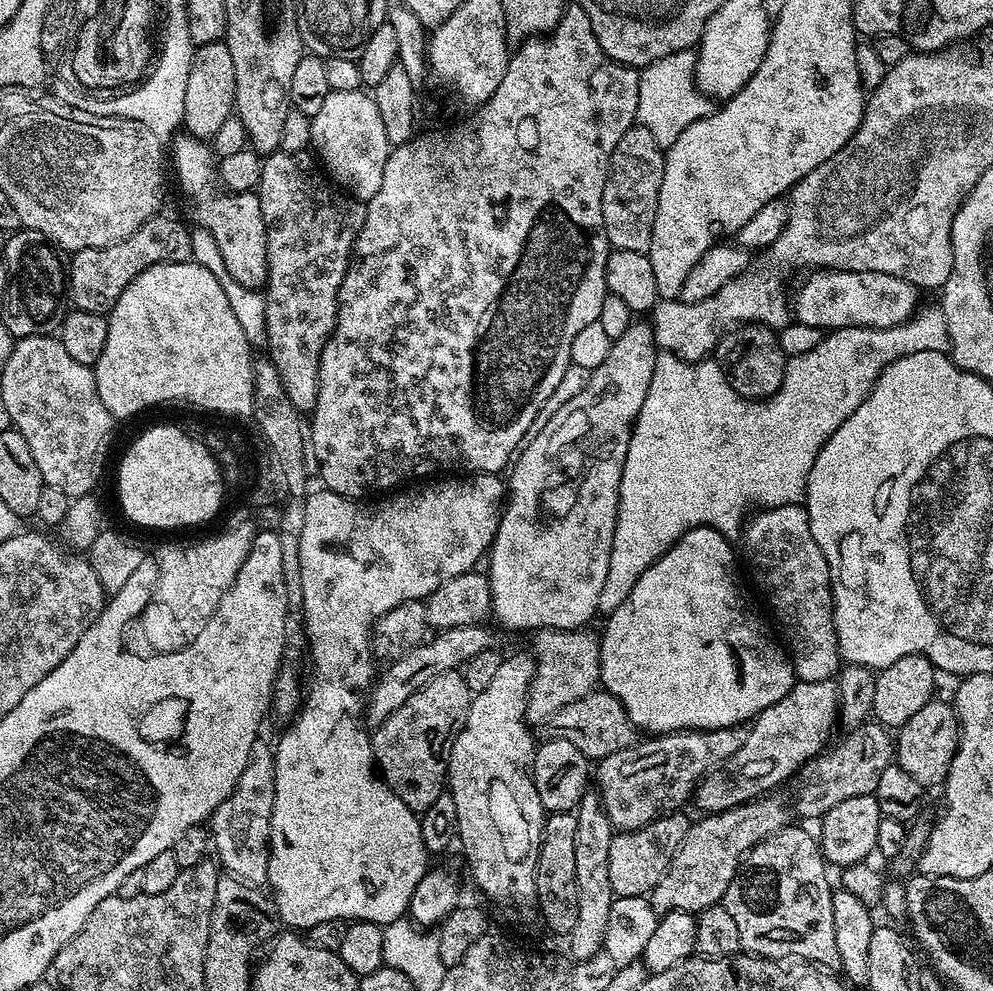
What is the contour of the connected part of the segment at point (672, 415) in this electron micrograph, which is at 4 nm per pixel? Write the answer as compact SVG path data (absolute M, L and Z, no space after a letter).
M921 307L918 314L910 317L906 323L890 326L889 328L834 328L820 339L812 350L807 351L806 354L798 354L791 357L785 366L784 380L780 384L776 395L759 402L749 402L745 397L739 396L731 388L731 384L724 376L724 371L719 363L713 362L711 359L689 362L679 360L677 356L673 356L670 352L660 352L656 358L654 378L650 382L650 390L646 394L646 402L642 402L642 410L636 419L635 428L632 429L632 441L624 459L624 469L620 479L620 510L616 513L614 542L610 550L610 570L606 570L606 582L602 585L602 598L600 599L598 609L599 615L606 618L611 612L618 610L618 606L622 606L622 602L626 602L626 594L630 594L634 582L638 582L641 574L671 544L676 543L689 528L707 526L716 528L719 532L725 534L733 534L732 532L739 533L742 528L740 515L743 514L744 507L748 503L760 504L756 506L763 506L764 508L775 508L777 504L800 504L806 496L808 476L812 472L812 463L816 460L816 456L820 453L824 444L838 430L838 426L842 426L842 422L846 422L846 418L850 414L854 414L854 410L858 410L858 406L862 406L862 402L872 393L872 387L876 385L876 380L886 370L886 366L890 366L890 362L894 362L899 356L918 354L922 350L938 350L943 353L949 351L948 331L946 330L944 313L940 311L939 307Z

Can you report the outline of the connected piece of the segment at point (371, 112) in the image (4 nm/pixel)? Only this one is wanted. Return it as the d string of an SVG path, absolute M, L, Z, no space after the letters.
M364 90L358 92L331 91L328 93L326 102L322 102L318 114L314 114L310 119L312 121L310 126L311 147L316 148L315 155L328 179L337 188L356 200L367 202L370 198L374 198L374 194L378 194L378 190L382 186L382 170L386 170L386 158L390 145L386 138L386 130L382 126L382 117L378 115L378 106L372 100L371 95Z

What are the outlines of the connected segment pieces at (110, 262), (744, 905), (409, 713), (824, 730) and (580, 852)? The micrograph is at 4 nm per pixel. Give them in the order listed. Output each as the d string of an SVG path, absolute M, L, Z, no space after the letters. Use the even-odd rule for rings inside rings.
M157 214L142 222L142 226L138 226L138 230L122 242L71 253L66 268L66 292L79 311L107 313L116 305L116 299L124 293L128 283L138 278L140 272L155 264L183 264L192 260L189 229L184 229L178 221L164 215Z
M789 826L755 844L744 857L722 901L738 925L741 949L765 958L795 958L817 966L839 965L838 945L834 942L834 888L828 885L827 870L817 837L804 828Z
M459 671L447 672L430 681L419 694L406 698L404 705L383 724L375 725L371 733L373 761L384 783L406 802L412 812L423 814L439 796L445 795L450 746L452 739L464 728L473 695Z
M831 679L797 682L786 698L751 721L746 746L700 779L700 785L694 793L694 804L701 808L701 813L715 814L771 793L768 792L771 788L778 787L787 776L795 777L809 760L825 751L829 743L828 735L837 724L835 683Z
M584 791L575 814L578 830L574 833L574 878L578 882L578 919L574 930L566 937L573 961L585 960L603 949L606 921L614 899L610 886L610 842L614 829L599 791Z

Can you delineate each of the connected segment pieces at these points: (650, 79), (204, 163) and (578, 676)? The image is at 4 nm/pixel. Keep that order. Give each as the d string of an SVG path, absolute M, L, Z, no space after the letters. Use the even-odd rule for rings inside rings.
M693 49L666 54L666 58L658 58L658 62L647 64L640 72L636 119L639 127L654 134L654 142L658 142L662 149L667 150L686 126L698 122L703 116L712 115L712 104L713 101L696 85L696 52Z
M177 134L170 141L170 168L176 171L180 192L188 199L188 212L199 227L205 228L222 250L226 270L240 284L260 290L268 278L266 258L266 226L260 209L260 198L255 191L229 192L218 186L217 157L205 141L196 136Z
M542 628L531 637L530 652L536 661L536 669L524 715L529 725L547 725L553 714L562 710L562 706L578 702L578 698L590 694L600 684L600 636L588 631L592 630Z

